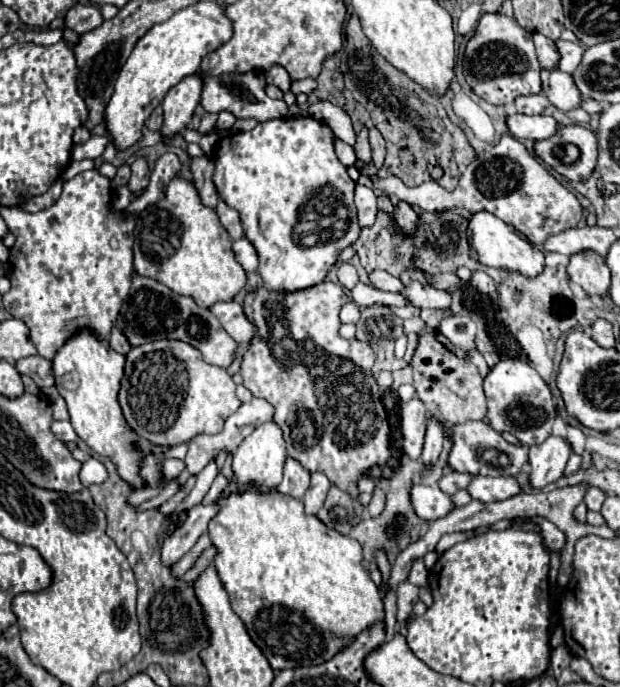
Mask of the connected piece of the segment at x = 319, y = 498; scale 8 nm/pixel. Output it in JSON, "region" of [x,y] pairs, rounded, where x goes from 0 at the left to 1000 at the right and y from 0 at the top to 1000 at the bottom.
{"region":[[[502,689],[502,706],[492,718],[492,747],[495,750],[508,750],[521,738],[531,709],[534,703],[524,689]]]}

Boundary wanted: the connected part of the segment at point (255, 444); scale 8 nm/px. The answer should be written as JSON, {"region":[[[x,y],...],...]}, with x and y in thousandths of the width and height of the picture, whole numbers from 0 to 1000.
{"region":[[[440,613],[418,619],[402,636],[389,642],[382,656],[376,659],[376,686],[379,686],[382,703],[389,709],[398,709],[402,700],[411,700],[421,712],[444,712],[456,694],[460,665],[463,665],[463,656],[460,656],[460,639],[456,639],[453,622]]]}

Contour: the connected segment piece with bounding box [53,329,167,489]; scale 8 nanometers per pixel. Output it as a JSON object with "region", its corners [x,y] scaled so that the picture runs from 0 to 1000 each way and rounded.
{"region":[[[144,479],[121,485],[89,517],[85,523],[85,546],[89,563],[98,578],[108,584],[115,616],[121,630],[163,665],[179,668],[189,680],[189,691],[208,703],[211,712],[234,712],[237,703],[224,691],[227,671],[234,662],[263,662],[269,656],[266,648],[244,648],[205,619],[195,590],[192,590],[192,566],[198,549],[202,520],[185,514],[173,496],[160,496]]]}

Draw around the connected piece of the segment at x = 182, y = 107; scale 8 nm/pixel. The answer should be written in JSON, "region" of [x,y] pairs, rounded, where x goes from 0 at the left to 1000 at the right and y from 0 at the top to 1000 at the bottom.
{"region":[[[331,106],[302,109],[282,127],[273,130],[273,135],[266,138],[266,144],[260,150],[263,164],[266,164],[266,176],[260,185],[263,197],[279,199],[282,194],[289,194],[302,185],[302,179],[311,170],[315,156],[321,153],[321,144],[324,144],[327,112],[331,112]]]}

